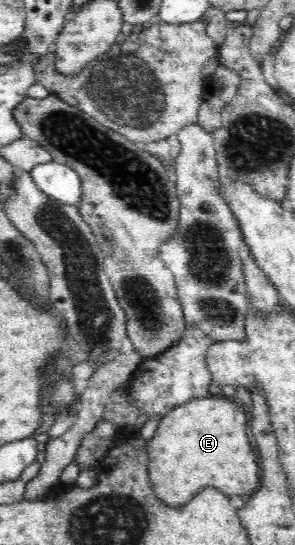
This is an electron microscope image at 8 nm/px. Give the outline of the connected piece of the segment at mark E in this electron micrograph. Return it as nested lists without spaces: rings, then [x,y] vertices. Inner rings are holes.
[[[208,395],[178,405],[167,412],[160,421],[158,431],[148,440],[149,479],[160,500],[170,506],[182,506],[194,498],[204,486],[216,486],[230,495],[252,494],[259,488],[261,477],[259,455],[248,437],[248,410],[237,400],[224,396]]]

